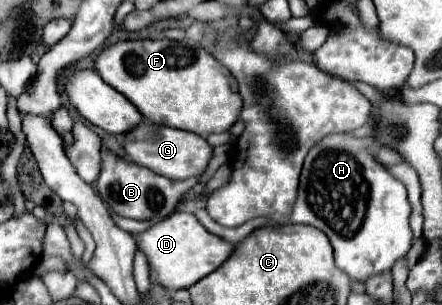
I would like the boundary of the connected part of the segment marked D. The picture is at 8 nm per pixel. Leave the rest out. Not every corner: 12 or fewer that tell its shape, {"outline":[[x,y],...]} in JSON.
{"outline":[[193,213],[133,233],[153,281],[189,289],[233,245]]}

